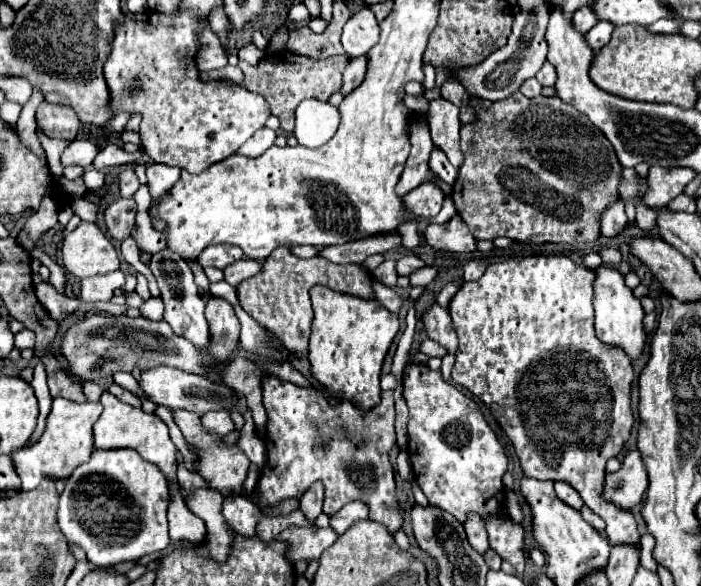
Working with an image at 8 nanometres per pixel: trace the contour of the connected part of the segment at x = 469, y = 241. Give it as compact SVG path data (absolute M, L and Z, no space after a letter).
M453 215L443 225L427 225L423 231L423 239L433 249L441 251L457 251L457 253L471 253L475 251L475 237L463 225L463 219L459 215Z

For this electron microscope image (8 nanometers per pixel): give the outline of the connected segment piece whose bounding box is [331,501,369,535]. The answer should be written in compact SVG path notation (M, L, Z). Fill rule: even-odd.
M351 501L347 505L343 505L333 517L331 517L331 527L343 535L355 521L361 521L361 519L367 519L369 515L369 509L367 505L363 505L363 501Z

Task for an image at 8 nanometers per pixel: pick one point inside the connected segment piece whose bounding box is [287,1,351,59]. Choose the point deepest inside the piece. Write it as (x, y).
(303, 41)

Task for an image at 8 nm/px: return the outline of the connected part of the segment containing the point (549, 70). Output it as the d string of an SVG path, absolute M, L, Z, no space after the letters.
M545 61L543 67L539 69L539 73L537 73L535 77L539 79L541 85L555 85L555 77L557 77L557 73L555 73L555 67L553 67L549 61Z

